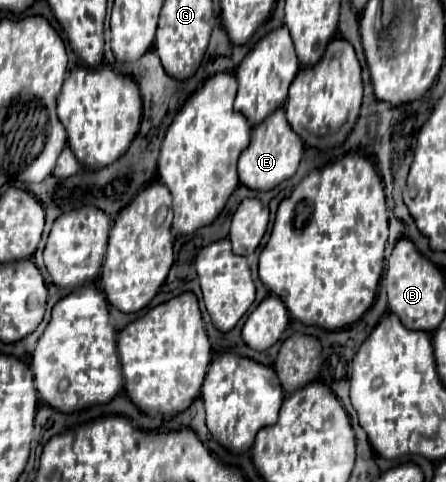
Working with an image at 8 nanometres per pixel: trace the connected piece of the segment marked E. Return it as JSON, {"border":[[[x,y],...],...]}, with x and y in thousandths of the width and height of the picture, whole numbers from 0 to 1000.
{"border":[[[628,224],[619,228],[619,237],[605,237],[592,253],[583,253],[583,261],[565,266],[561,303],[547,311],[547,320],[538,320],[534,332],[538,378],[570,394],[605,394],[623,386],[632,373],[659,365],[677,315],[682,315],[677,286],[655,270],[655,261],[646,261],[646,249],[637,245],[637,228]]]}

